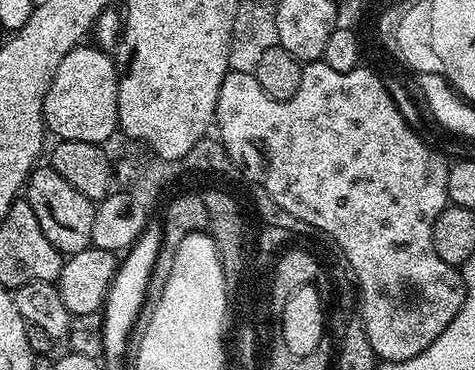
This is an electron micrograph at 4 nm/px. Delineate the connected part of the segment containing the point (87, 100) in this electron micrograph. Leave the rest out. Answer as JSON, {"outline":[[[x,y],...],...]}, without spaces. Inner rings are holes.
{"outline":[[[81,44],[65,56],[54,72],[54,80],[44,97],[44,124],[60,140],[107,143],[112,133],[117,133],[118,116],[118,66],[113,55],[96,46]]]}

